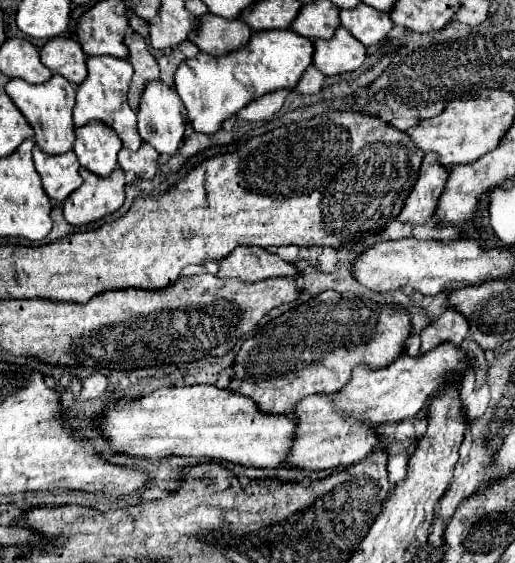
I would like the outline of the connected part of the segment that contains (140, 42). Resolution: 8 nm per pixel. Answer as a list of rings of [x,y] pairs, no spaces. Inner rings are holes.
[[[130,33],[126,37],[126,45],[130,49],[130,59],[128,61],[134,67],[134,77],[132,77],[132,85],[130,85],[130,93],[128,93],[128,103],[134,111],[138,111],[144,87],[150,81],[160,81],[160,69],[158,69],[156,59],[148,51],[148,45],[146,45],[144,37],[140,37],[138,33]]]

